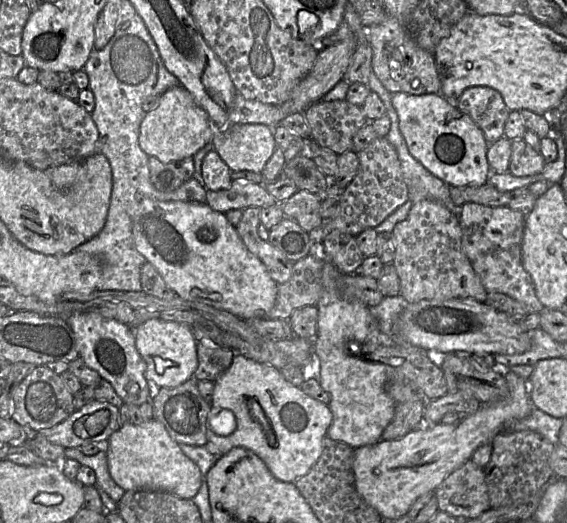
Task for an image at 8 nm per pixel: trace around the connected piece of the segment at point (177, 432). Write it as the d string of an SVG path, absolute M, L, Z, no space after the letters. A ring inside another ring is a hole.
M196 379L175 387L161 387L158 394L152 398L154 418L160 421L169 435L177 443L193 446L206 446L208 443L208 422L212 406L200 395Z

